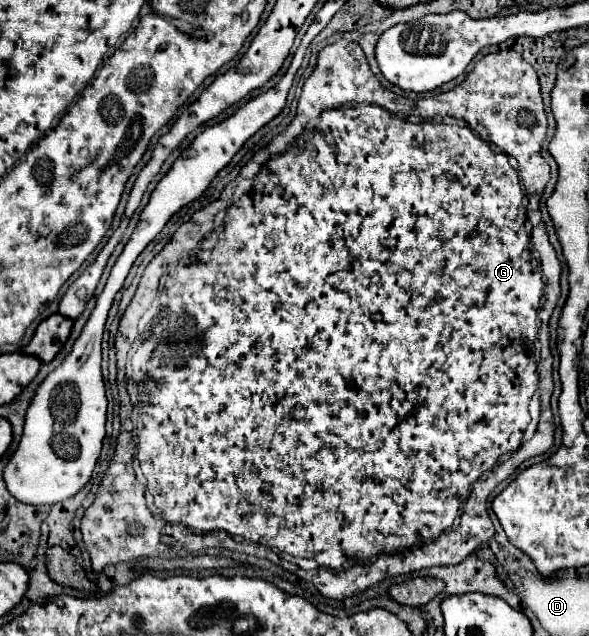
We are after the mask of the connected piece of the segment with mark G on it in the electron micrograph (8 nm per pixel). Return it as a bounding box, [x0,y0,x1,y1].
[80,39,562,603]

